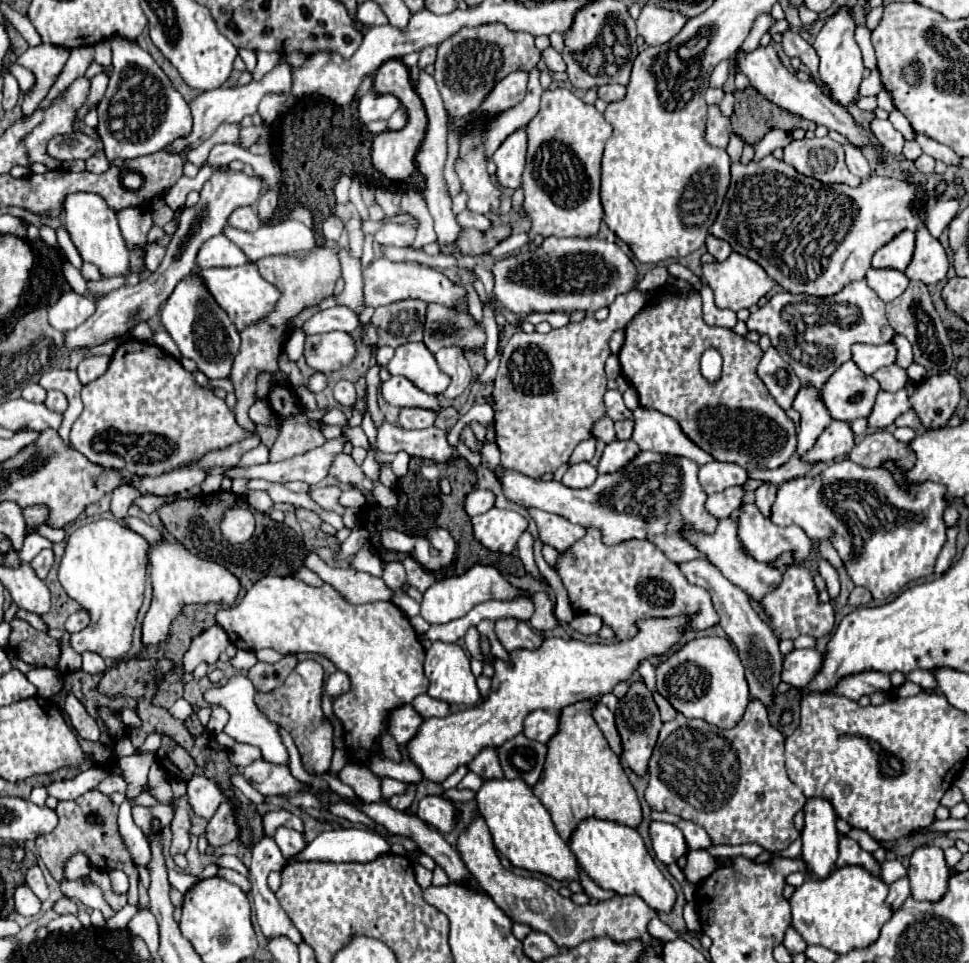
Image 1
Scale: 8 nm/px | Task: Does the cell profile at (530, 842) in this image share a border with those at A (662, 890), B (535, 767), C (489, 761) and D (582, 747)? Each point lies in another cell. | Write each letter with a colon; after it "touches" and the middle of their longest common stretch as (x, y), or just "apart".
A: touches (573, 855)
B: touches (520, 779)
C: touches (493, 778)
D: touches (550, 816)

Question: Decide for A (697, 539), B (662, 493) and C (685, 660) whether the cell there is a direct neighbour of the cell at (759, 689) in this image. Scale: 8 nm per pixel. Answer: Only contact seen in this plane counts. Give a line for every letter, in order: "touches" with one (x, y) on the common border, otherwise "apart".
A: touches (730, 580)
B: touches (691, 559)
C: touches (742, 665)

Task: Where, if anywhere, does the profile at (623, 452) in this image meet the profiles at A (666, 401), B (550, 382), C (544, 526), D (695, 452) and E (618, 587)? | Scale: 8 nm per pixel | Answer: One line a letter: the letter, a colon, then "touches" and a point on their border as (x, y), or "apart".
A: apart
B: apart
C: apart
D: touches (637, 444)
E: apart

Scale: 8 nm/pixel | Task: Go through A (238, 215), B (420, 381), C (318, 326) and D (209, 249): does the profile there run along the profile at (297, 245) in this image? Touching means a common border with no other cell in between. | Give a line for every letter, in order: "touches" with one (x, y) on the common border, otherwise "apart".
A: touches (243, 229)
B: apart
C: apart
D: touches (236, 245)

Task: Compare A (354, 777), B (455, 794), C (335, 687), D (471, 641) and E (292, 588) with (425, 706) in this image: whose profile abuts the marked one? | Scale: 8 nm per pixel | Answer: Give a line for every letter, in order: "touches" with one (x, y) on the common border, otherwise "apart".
A: apart
B: apart
C: apart
D: apart
E: touches (416, 697)

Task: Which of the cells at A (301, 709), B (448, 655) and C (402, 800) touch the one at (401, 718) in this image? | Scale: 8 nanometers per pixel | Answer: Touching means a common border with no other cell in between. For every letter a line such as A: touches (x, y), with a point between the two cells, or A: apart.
A: apart
B: apart
C: apart

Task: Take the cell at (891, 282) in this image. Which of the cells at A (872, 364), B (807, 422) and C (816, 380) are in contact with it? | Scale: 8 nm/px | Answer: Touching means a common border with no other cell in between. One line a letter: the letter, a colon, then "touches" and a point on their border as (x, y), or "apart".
A: apart
B: apart
C: touches (874, 291)

